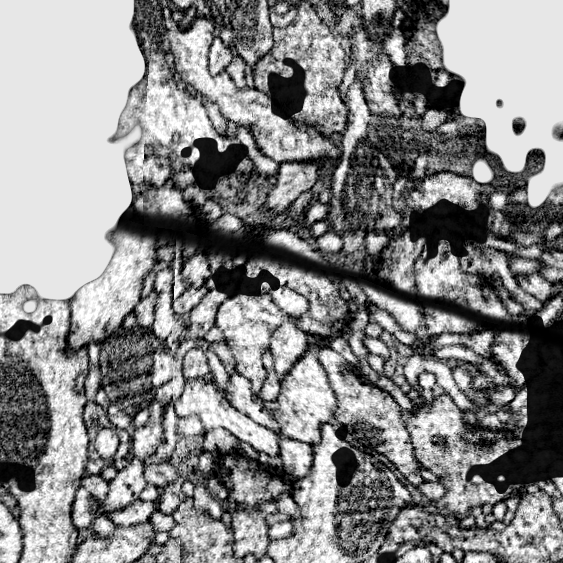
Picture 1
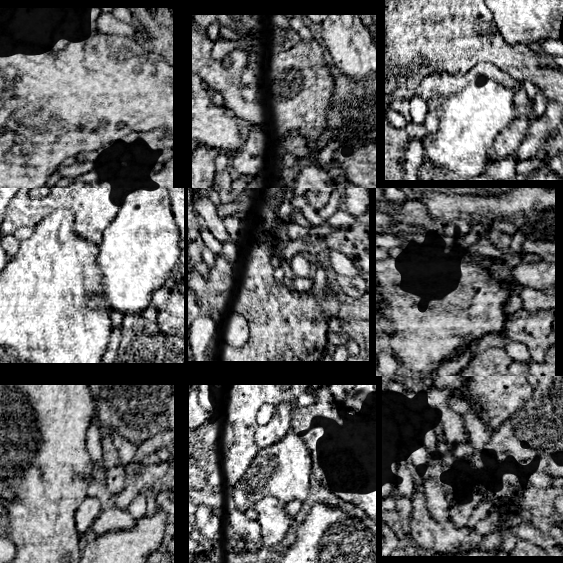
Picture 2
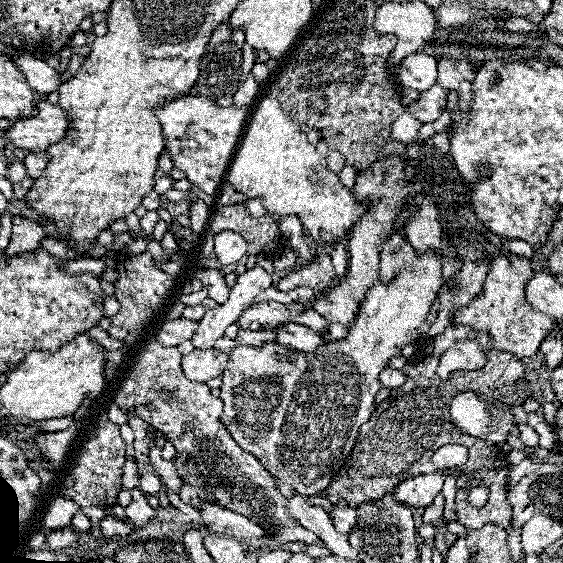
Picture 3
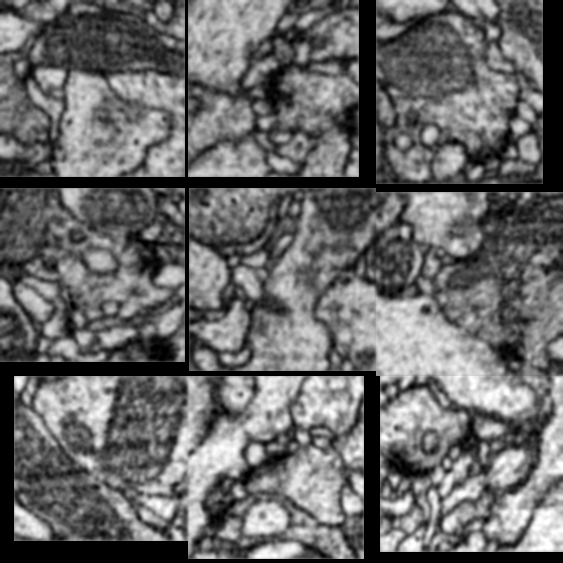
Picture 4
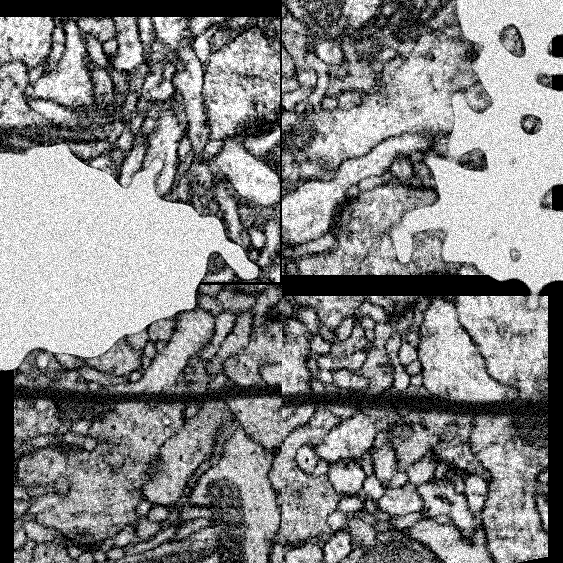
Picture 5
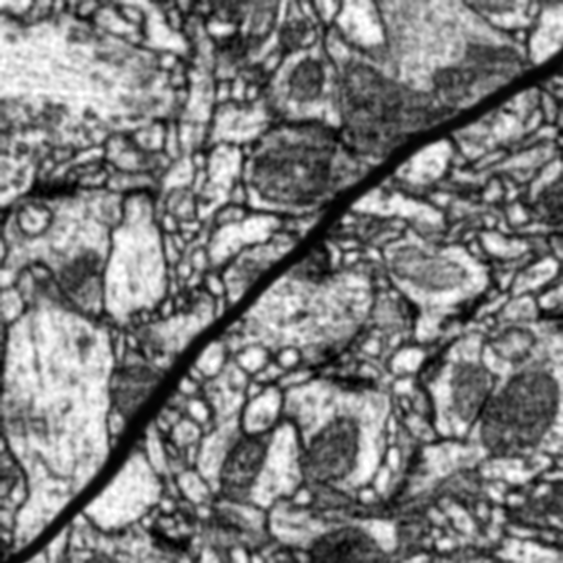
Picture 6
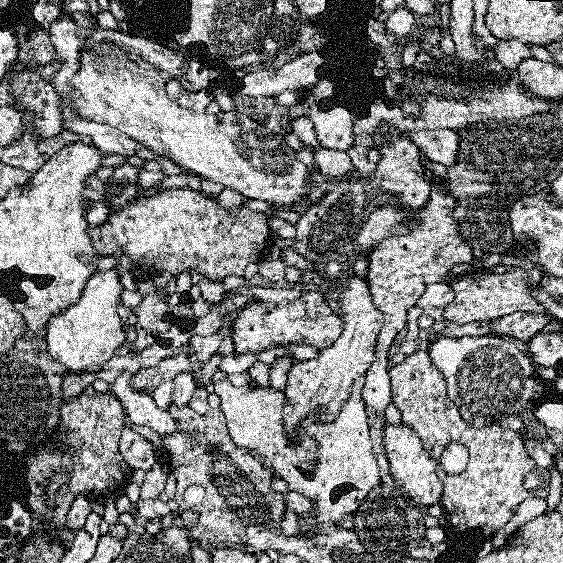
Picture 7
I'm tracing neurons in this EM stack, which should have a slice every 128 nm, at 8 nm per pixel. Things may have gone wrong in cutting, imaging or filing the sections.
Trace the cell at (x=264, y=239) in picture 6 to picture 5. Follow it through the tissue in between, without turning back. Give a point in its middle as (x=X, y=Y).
(x=259, y=184)

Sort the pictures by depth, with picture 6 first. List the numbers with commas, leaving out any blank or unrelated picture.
6, 2, 1, 5, 7, 4, 3

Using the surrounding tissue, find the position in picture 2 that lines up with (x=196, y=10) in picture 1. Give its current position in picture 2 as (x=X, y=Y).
(x=232, y=36)

